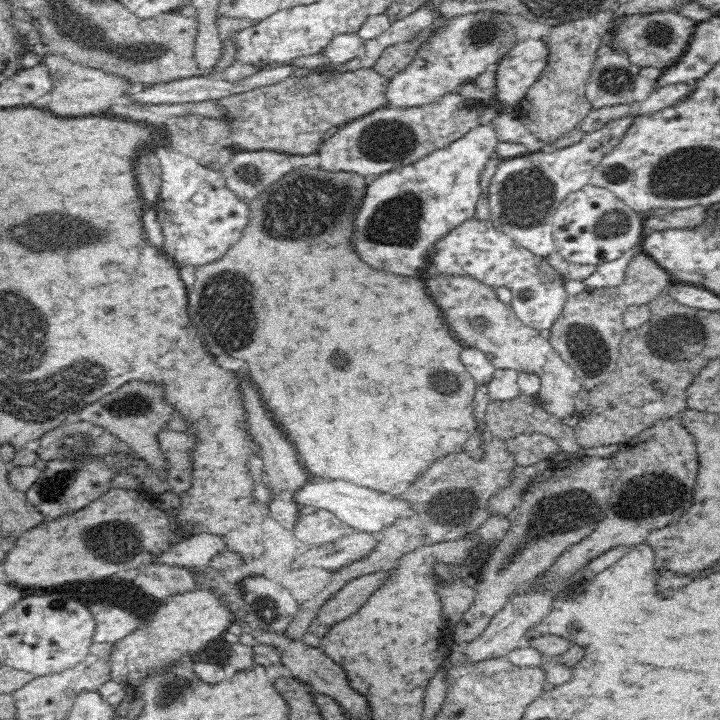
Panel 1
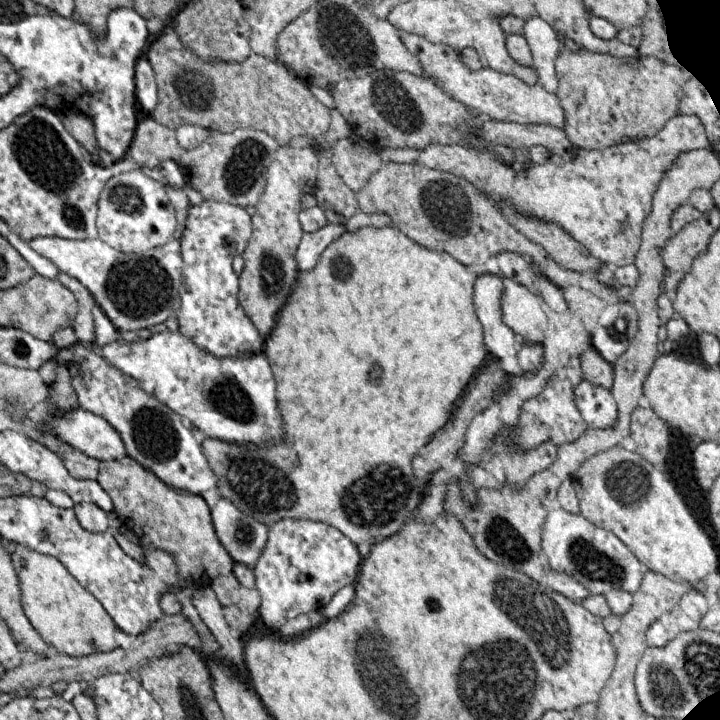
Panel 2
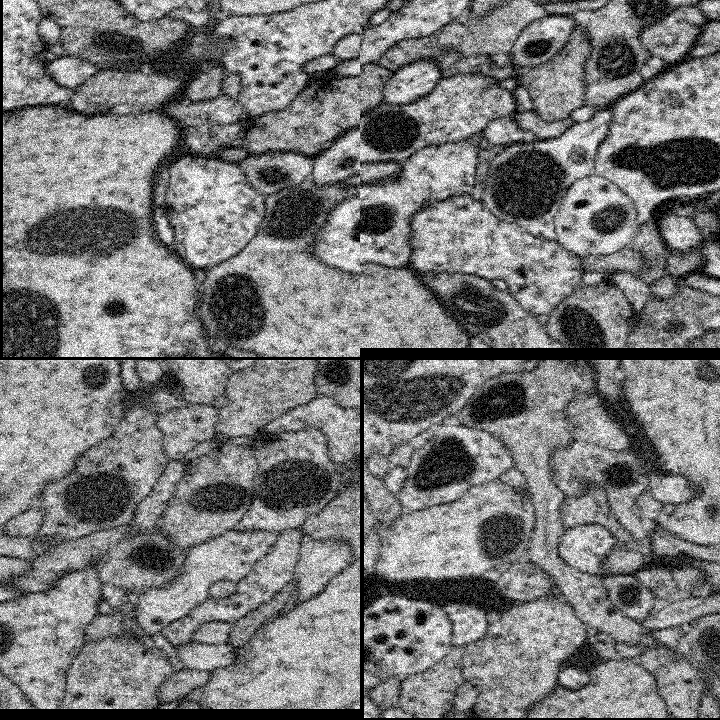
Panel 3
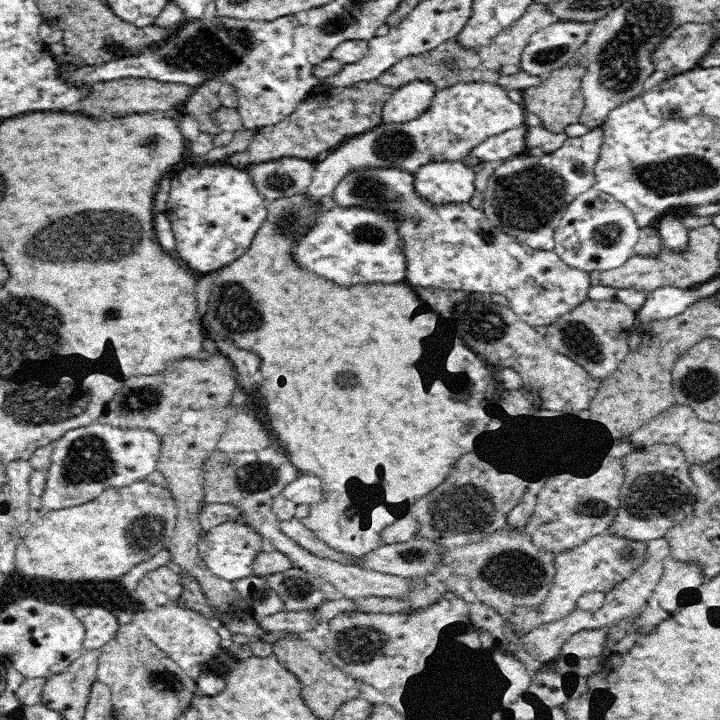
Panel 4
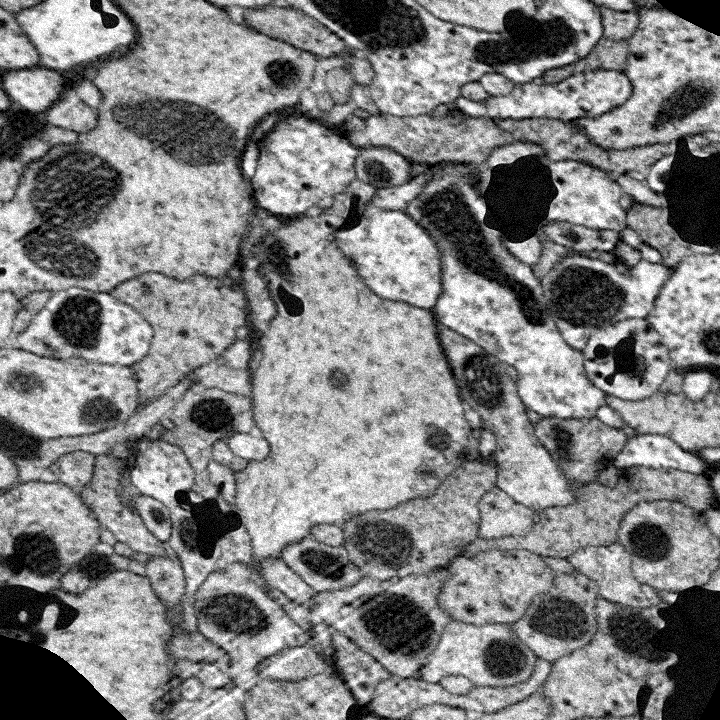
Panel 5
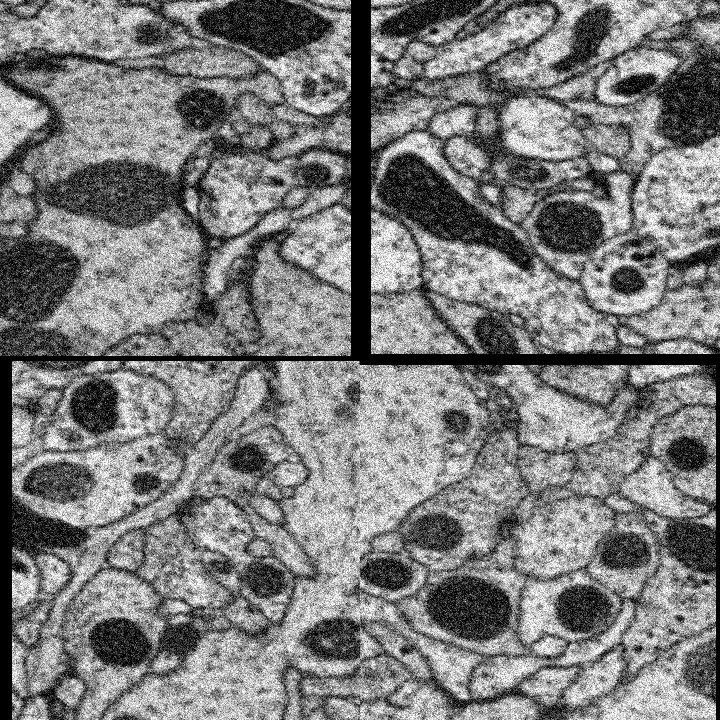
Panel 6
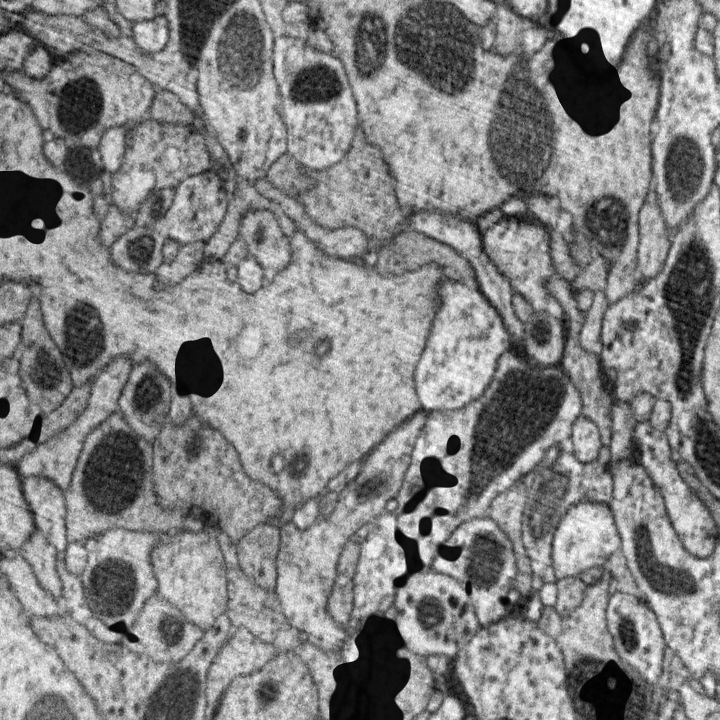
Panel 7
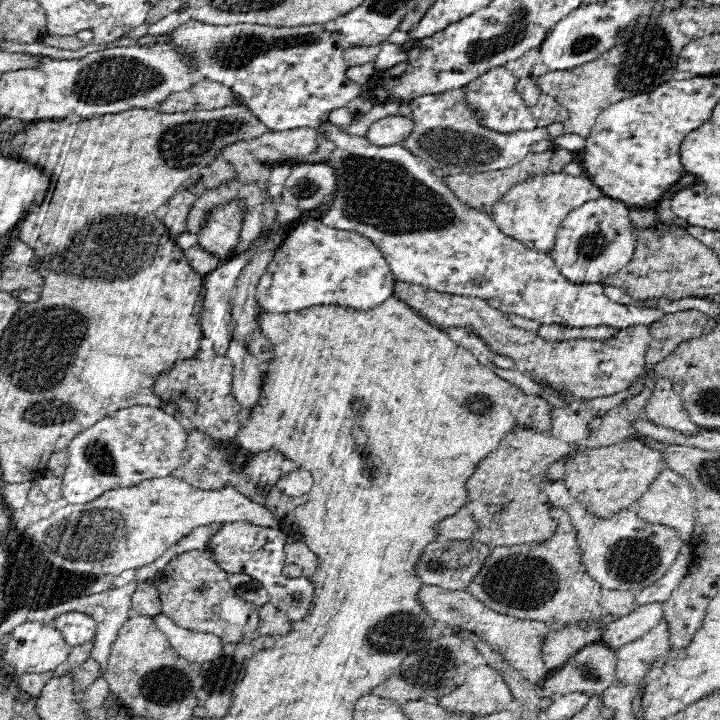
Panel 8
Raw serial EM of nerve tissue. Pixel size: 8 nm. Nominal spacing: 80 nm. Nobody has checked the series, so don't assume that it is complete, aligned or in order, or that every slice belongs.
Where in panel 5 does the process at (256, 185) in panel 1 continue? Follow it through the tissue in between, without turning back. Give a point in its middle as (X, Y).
(382, 168)

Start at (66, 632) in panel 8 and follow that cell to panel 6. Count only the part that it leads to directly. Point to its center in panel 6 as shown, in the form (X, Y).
(55, 573)

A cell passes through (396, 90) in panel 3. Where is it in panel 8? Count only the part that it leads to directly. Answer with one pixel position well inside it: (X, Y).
(392, 131)

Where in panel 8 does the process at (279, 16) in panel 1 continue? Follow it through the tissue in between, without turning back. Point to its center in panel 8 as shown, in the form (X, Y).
(291, 78)

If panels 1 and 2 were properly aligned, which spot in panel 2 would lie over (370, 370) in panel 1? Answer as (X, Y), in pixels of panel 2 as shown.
(364, 346)

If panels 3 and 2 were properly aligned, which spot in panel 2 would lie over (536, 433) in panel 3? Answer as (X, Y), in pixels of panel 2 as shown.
(514, 492)

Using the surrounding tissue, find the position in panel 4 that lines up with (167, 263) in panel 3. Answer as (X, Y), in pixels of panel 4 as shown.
(164, 267)

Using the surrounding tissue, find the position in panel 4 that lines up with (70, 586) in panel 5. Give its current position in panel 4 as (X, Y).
(209, 695)

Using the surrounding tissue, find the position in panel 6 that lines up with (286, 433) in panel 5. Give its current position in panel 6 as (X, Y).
(322, 452)

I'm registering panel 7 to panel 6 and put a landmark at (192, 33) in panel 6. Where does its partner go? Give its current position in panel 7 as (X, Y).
(684, 205)

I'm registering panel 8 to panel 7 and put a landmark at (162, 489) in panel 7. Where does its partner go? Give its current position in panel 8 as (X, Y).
(525, 529)

